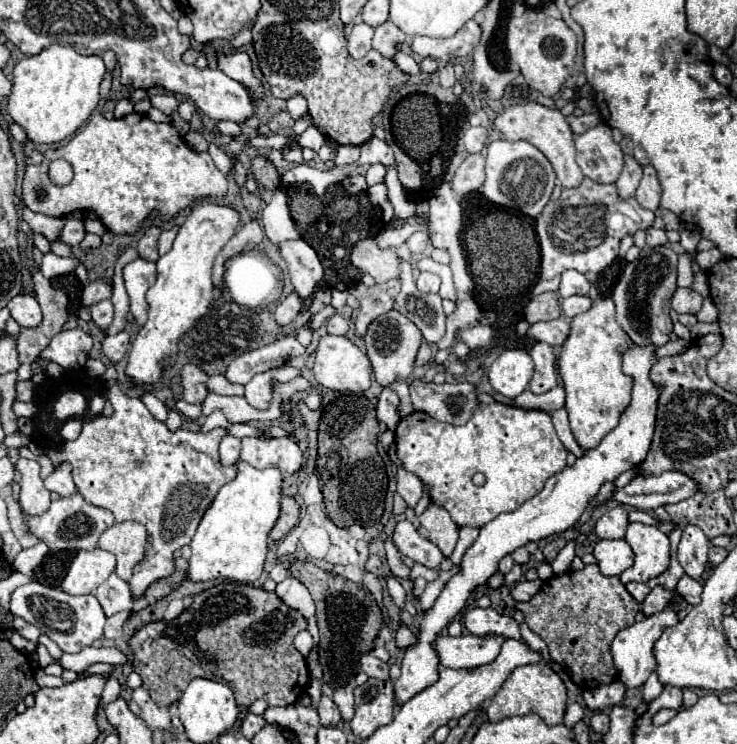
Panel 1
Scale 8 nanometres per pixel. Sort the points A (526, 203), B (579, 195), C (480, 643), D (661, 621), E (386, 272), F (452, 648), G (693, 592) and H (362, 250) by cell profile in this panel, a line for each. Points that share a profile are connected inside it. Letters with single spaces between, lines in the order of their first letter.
A
B
C F
D
E H
G

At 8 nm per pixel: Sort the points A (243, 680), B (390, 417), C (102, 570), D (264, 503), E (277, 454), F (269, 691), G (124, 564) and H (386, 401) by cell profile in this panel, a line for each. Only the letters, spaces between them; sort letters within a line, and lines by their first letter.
A F
B H
C
D
E
G

